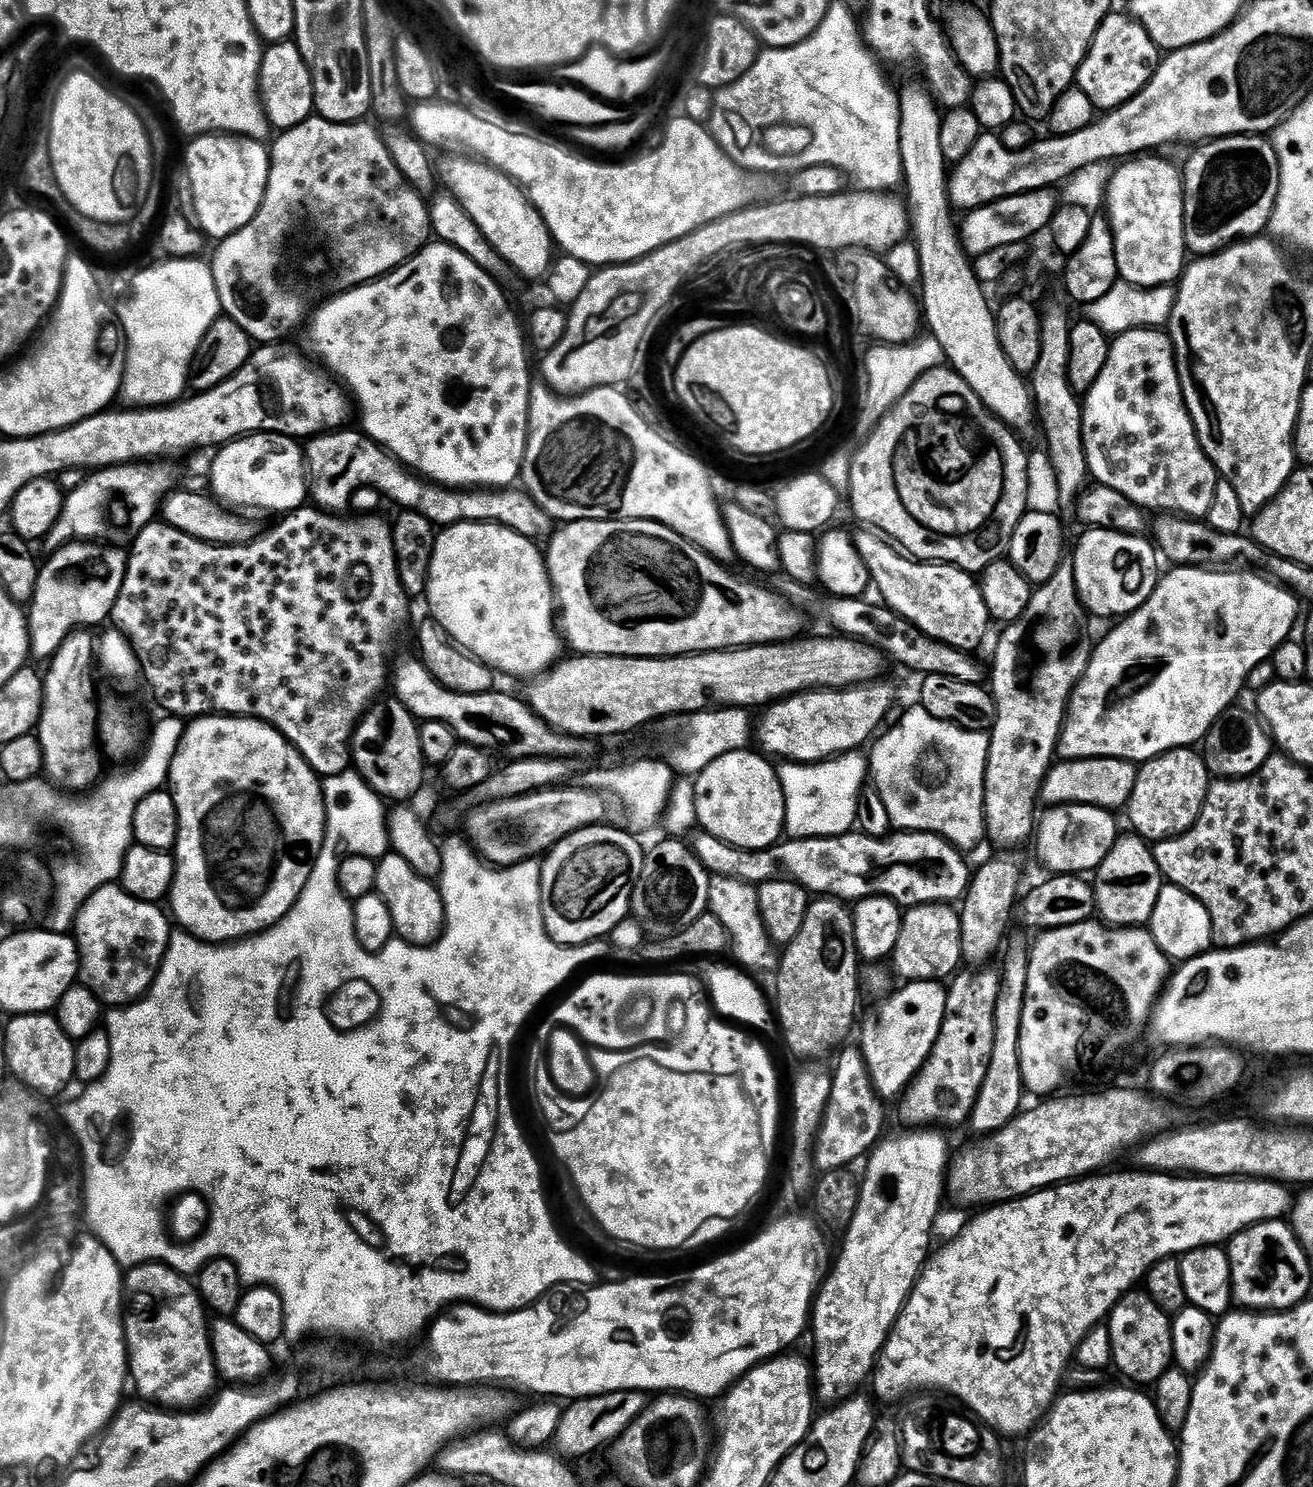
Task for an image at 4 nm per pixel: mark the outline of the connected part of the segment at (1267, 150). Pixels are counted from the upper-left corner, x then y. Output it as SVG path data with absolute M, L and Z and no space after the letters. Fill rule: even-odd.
M1249 134L1247 136L1222 136L1218 140L1210 140L1201 143L1195 149L1196 152L1188 160L1188 165L1183 165L1182 175L1184 177L1184 246L1193 257L1210 256L1214 252L1223 252L1225 248L1249 238L1256 238L1260 232L1269 227L1272 219L1272 211L1278 198L1278 186L1280 185L1280 163L1276 157L1276 152L1272 148L1271 139L1260 134Z

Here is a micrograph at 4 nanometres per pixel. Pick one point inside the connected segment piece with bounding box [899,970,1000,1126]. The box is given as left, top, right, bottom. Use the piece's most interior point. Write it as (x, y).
(944, 1091)

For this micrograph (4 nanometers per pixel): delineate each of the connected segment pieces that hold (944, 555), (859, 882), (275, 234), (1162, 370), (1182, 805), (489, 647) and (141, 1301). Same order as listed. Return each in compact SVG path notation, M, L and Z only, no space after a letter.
M941 366L930 370L926 374L922 374L922 378L918 378L918 382L914 382L914 386L902 397L897 404L882 418L882 422L876 429L868 435L867 440L859 445L860 449L855 449L852 458L852 473L850 474L850 486L848 492L852 496L852 508L856 511L856 516L861 520L861 525L867 526L869 529L875 530L877 533L883 534L889 541L895 542L907 555L921 562L935 562L938 564L953 564L958 566L964 572L973 574L983 573L984 569L994 563L995 560L1003 560L1008 556L1008 548L1012 545L1012 535L1018 526L1018 522L1024 517L1024 513L1029 511L1028 504L1028 456L1024 453L1024 448L1020 445L1020 440L1015 431L1009 430L1004 426L996 426L990 432L991 440L998 440L1002 452L1004 452L1004 464L1006 464L1006 488L1004 488L1004 498L1000 504L1000 510L996 514L996 522L978 538L968 538L968 540L950 540L950 538L936 538L930 536L924 528L924 524L918 524L916 520L910 520L908 514L904 512L904 508L900 506L894 486L892 486L892 452L896 442L900 440L900 436L914 424L914 420L924 412L926 402L936 402L942 396L952 396L952 398L966 398L971 401L973 399L972 391L967 382L955 372L950 366Z
M703 830L697 831L694 851L702 866L712 876L743 880L747 884L759 886L767 880L787 878L820 898L835 898L841 902L865 900L867 896L885 896L890 898L901 909L917 908L920 904L952 904L959 901L968 890L970 867L963 860L961 849L952 847L948 841L933 832L897 831L883 838L866 836L859 830L853 830L845 836L819 836L805 840L785 839L760 852L746 852L735 848L722 838L714 838L714 834Z
M313 114L306 122L293 128L283 129L277 136L280 137L276 141L273 139L270 144L266 194L262 198L262 206L258 206L258 214L254 214L252 221L246 226L242 226L242 230L219 241L215 245L216 253L210 257L214 286L218 286L218 298L223 315L227 319L238 322L238 326L242 326L242 330L246 330L246 334L261 345L283 341L285 339L283 336L290 335L303 322L304 315L308 312L308 288L304 284L296 285L296 279L299 276L304 280L312 280L315 276L328 275L329 286L336 288L332 290L356 288L359 284L369 284L372 280L378 280L400 267L401 264L405 264L409 258L424 249L424 245L429 243L432 236L432 223L428 217L429 205L406 182L406 178L398 170L394 158L390 158L390 150L385 137L379 136L368 125L368 122L339 124Z
M1135 328L1129 332L1119 333L1108 345L1108 357L1106 366L1102 366L1102 374L1098 374L1098 382L1094 382L1092 389L1086 393L1082 400L1084 421L1082 422L1082 434L1084 435L1084 449L1086 450L1086 462L1091 479L1097 484L1110 486L1110 490L1118 490L1130 502L1134 502L1140 509L1153 508L1156 514L1179 514L1185 518L1204 518L1210 510L1210 502L1214 500L1214 486L1218 479L1216 467L1210 462L1210 458L1202 450L1200 439L1196 433L1194 422L1188 413L1188 407L1182 394L1180 375L1176 365L1176 352L1172 348L1172 338L1167 331L1159 328Z
M1175 748L1139 765L1134 794L1126 805L1131 831L1149 842L1181 836L1198 818L1210 791L1210 773L1204 757L1192 748Z
M451 524L443 530L437 531L433 542L433 552L429 562L426 591L428 608L432 611L429 612L431 619L440 624L442 630L446 630L446 634L450 634L450 638L455 644L459 644L464 651L469 652L471 656L476 657L477 660L488 665L489 668L495 670L497 673L505 672L508 676L539 677L541 674L547 673L562 656L562 653L560 653L560 644L562 648L562 640L558 635L558 620L554 615L554 589L552 586L552 579L548 577L548 565L546 563L545 553L541 551L541 549L539 552L536 548L539 548L537 541L528 540L522 534L518 534L509 528L504 528L500 524Z
M140 1264L127 1269L124 1276L124 1306L130 1380L145 1396L141 1397L168 1410L203 1405L200 1403L213 1395L218 1373L212 1357L210 1320L204 1317L206 1309L193 1281L165 1264Z

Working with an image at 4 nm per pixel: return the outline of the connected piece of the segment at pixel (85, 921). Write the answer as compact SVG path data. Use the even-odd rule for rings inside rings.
M113 882L94 890L74 917L74 939L80 956L78 980L100 999L101 1005L134 1004L151 986L168 949L169 917L166 912L164 917L162 909L160 904L134 898Z

